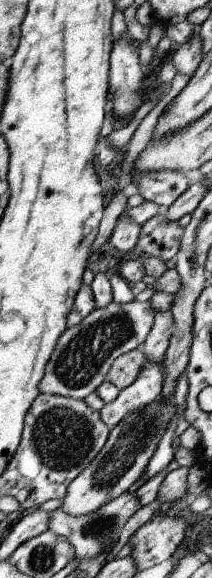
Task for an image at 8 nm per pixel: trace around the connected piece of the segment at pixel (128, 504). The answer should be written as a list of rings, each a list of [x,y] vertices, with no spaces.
[[[127,491],[122,492],[117,498],[100,506],[97,510],[80,517],[74,517],[63,512],[61,508],[48,512],[47,530],[62,536],[74,547],[75,559],[88,559],[98,555],[101,549],[111,548],[117,542],[121,527],[137,509],[140,508],[139,499]]]

